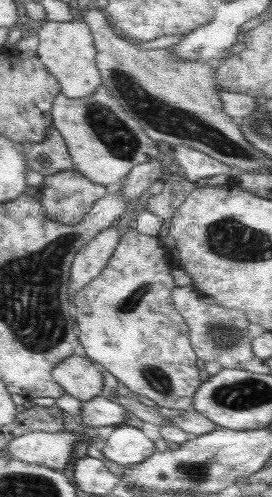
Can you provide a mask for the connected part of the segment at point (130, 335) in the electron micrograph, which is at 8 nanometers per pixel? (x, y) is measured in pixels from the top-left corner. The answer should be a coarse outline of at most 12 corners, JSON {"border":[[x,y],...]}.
{"border":[[124,233],[74,295],[77,343],[123,389],[203,381],[157,237]]}

